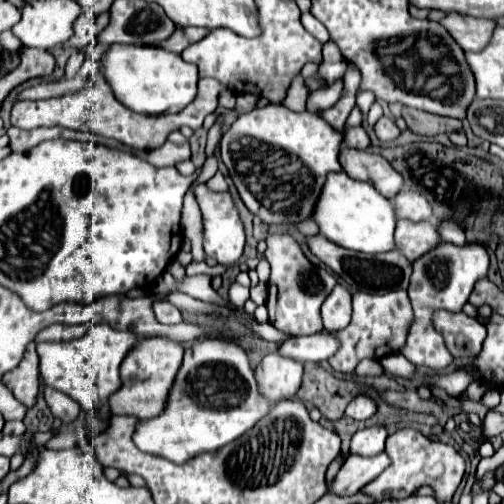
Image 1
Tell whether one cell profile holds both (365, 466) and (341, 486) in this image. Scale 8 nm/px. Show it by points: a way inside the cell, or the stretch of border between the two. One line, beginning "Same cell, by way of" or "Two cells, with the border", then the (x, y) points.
Same cell, by way of (352, 475)

